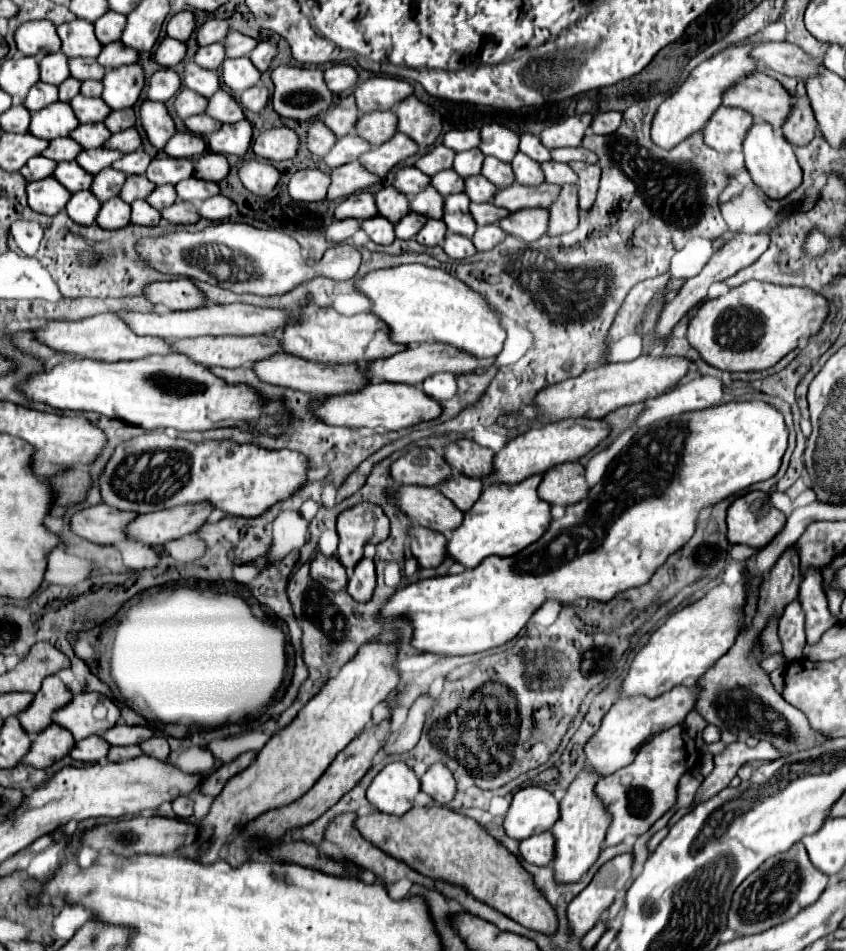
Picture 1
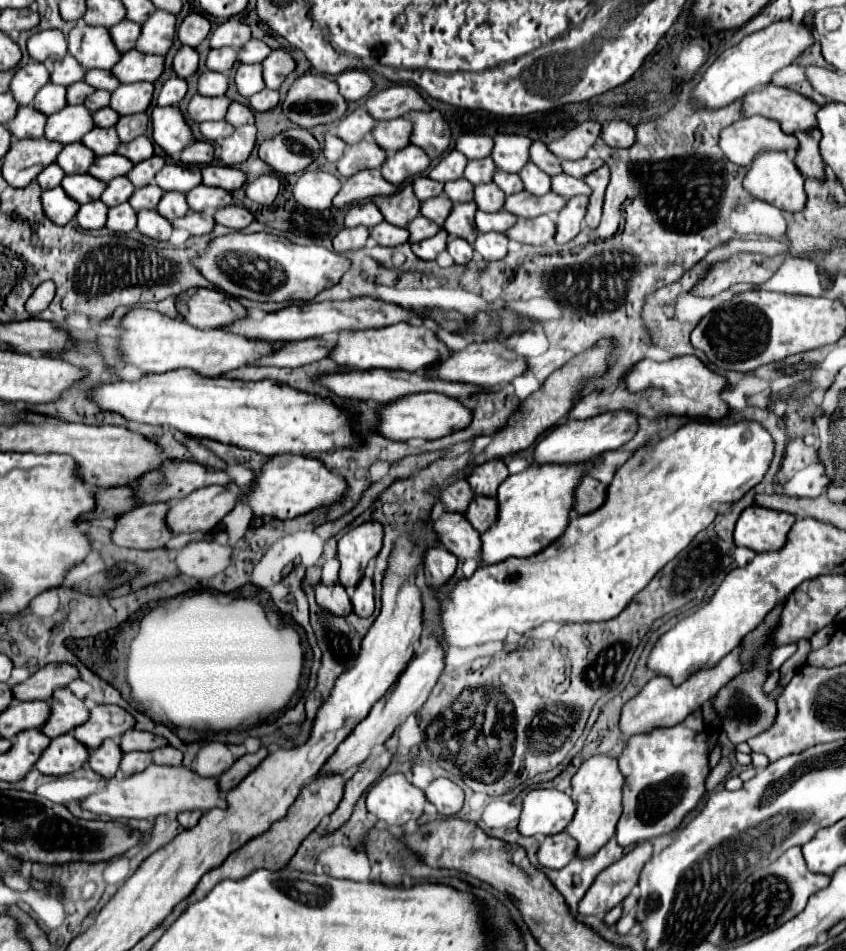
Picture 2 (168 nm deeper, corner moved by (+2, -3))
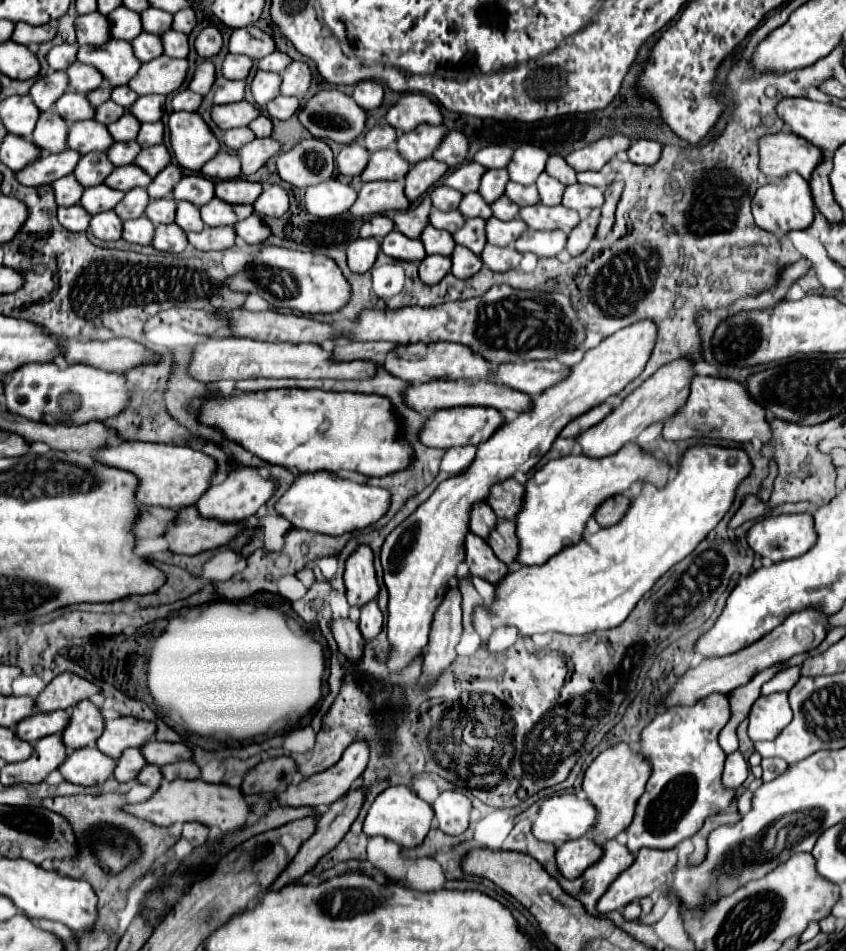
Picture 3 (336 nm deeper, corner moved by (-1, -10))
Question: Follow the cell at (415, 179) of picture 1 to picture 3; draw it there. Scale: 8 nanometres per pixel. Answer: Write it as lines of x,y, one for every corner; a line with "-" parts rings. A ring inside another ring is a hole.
437,186
437,188
433,188
433,192
431,192
431,202
433,202
433,206
435,206
437,210
443,210
443,212
457,210
461,198
463,198
461,192
451,190
451,188
447,188
447,186

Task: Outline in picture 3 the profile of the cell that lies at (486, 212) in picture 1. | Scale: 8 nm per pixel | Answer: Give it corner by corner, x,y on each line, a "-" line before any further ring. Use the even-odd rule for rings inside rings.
499,218
487,220
487,242
493,246
513,246
515,240
527,230
527,224
523,220
509,220
503,222

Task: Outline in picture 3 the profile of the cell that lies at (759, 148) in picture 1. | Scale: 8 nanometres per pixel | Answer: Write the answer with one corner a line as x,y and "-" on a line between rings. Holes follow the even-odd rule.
793,172
779,182
771,182
767,186
759,188
753,196
753,218
759,228
771,232
777,238
783,238
793,230
809,228
815,218
815,204
813,204
809,184
799,174

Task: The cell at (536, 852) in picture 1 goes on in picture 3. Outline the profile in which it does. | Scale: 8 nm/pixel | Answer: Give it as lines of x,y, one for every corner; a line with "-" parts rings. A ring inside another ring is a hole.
583,836
557,848
557,866
559,872
571,880
581,876
589,868
589,864
595,864
599,856
603,856
603,846
597,846
593,840

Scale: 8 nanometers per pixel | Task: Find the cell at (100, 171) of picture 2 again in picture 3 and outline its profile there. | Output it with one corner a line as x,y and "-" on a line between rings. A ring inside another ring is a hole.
129,164
129,166
119,166
113,170
113,174
105,180
105,184
109,188
121,190
121,192
129,192
135,186
147,186
151,184
151,176
147,172
143,172
143,168
139,168
137,164

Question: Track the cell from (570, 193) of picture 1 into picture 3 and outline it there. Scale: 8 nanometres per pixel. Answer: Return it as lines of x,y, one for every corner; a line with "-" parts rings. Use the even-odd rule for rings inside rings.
593,210
587,220
583,220
577,228
571,230
569,240
567,240
567,252
571,256
581,256
587,250
589,242
595,238
595,228
599,224
599,216
601,216
601,212

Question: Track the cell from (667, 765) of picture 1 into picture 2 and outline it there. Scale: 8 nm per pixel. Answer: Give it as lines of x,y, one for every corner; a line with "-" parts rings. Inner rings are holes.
702,713
688,715
680,725
654,729
632,737
618,759
624,775
622,817
616,827
618,845
634,845
652,837
674,831
682,819
698,805
704,795
704,779
708,775
708,731

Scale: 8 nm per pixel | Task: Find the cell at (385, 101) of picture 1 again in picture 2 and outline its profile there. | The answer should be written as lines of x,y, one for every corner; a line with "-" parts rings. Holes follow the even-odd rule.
392,85
388,89
382,89
366,99
368,113
378,119
394,119
394,117
406,117
414,109
430,109
422,95
410,87
410,85

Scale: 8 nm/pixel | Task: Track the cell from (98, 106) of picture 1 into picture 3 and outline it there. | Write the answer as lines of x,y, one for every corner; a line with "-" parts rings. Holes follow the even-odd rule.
125,112
115,124
109,124
109,132
117,142
129,142
135,140
135,136
139,134
139,120
135,116
131,116
129,112

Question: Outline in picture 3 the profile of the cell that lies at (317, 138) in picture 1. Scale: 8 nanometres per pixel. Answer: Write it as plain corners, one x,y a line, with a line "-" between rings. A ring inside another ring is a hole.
351,142
339,152
337,168
343,176
359,176
359,172
363,172
363,168
367,166
369,156
371,154
367,152
367,148
363,148
359,142

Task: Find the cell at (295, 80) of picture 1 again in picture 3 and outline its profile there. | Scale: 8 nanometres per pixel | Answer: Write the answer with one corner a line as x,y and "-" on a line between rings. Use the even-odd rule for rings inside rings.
321,90
307,102
305,108
299,110
299,120
315,138
329,138
339,144
349,144
365,130
367,112
359,108
351,96
339,90

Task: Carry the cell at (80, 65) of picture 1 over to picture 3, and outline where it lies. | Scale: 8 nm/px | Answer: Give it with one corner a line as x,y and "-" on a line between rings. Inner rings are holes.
129,86
113,88
113,94
111,94
111,100
117,102
119,106
123,106
123,108
129,108
137,98
139,98
139,94
135,94

